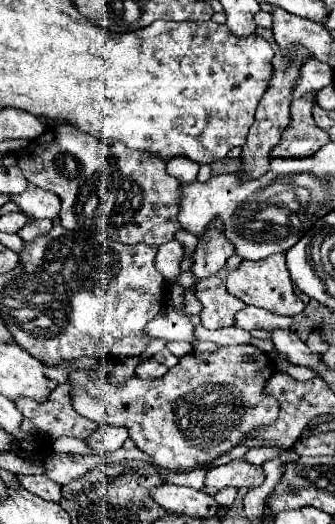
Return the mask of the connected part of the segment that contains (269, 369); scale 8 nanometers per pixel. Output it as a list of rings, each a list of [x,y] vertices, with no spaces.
[[[237,345],[237,347],[221,347],[221,349],[217,349],[215,353],[191,353],[191,355],[185,355],[185,357],[181,357],[181,361],[175,365],[175,367],[171,367],[169,371],[167,371],[167,375],[165,377],[161,377],[161,379],[153,379],[153,381],[141,381],[139,377],[131,377],[131,379],[127,379],[123,385],[117,385],[117,383],[111,383],[109,381],[109,373],[105,371],[105,369],[73,369],[73,371],[69,371],[69,383],[71,383],[71,405],[73,405],[73,409],[77,409],[77,413],[81,413],[83,417],[87,417],[87,419],[93,419],[97,425],[111,425],[111,427],[125,427],[127,431],[129,431],[129,439],[133,439],[133,443],[141,449],[141,451],[145,451],[145,453],[149,453],[163,469],[171,469],[171,471],[187,471],[187,469],[195,469],[197,467],[197,455],[223,455],[223,453],[227,453],[231,447],[235,447],[237,443],[239,443],[239,437],[243,437],[247,431],[251,431],[251,429],[257,429],[257,427],[261,427],[261,425],[267,425],[267,423],[275,423],[277,421],[277,415],[279,415],[279,403],[273,399],[273,397],[267,397],[265,395],[265,383],[267,383],[267,379],[273,375],[273,363],[271,363],[271,359],[265,355],[265,353],[261,353],[259,349],[255,349],[253,345]]]

